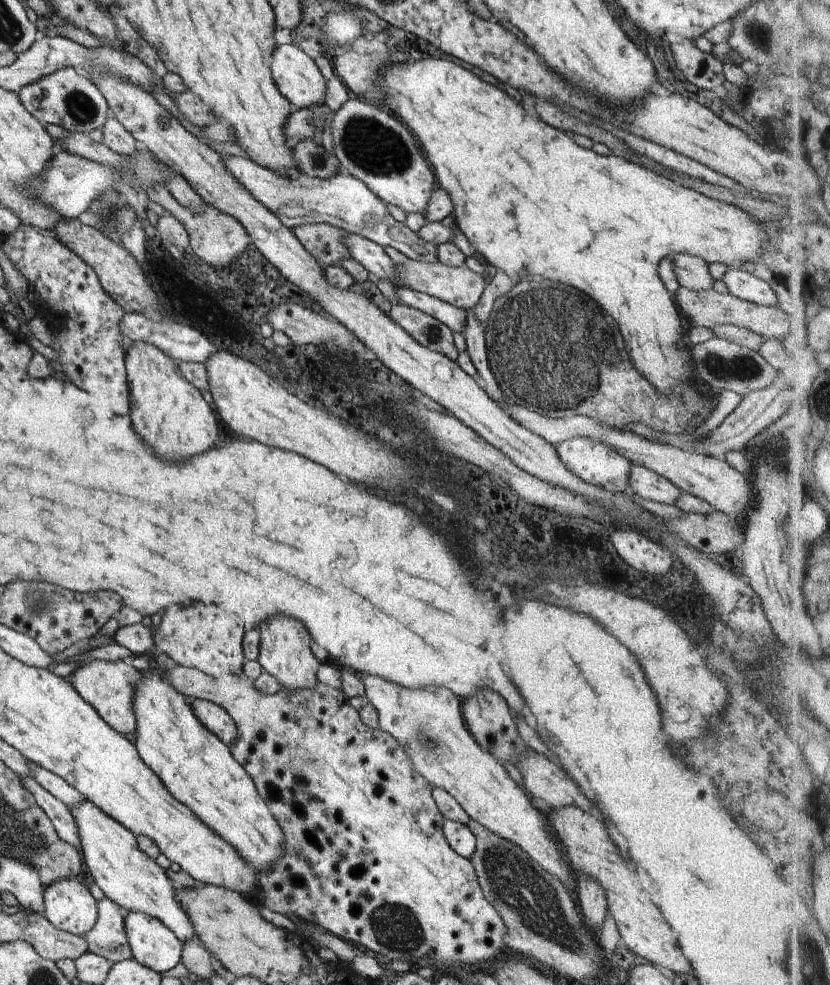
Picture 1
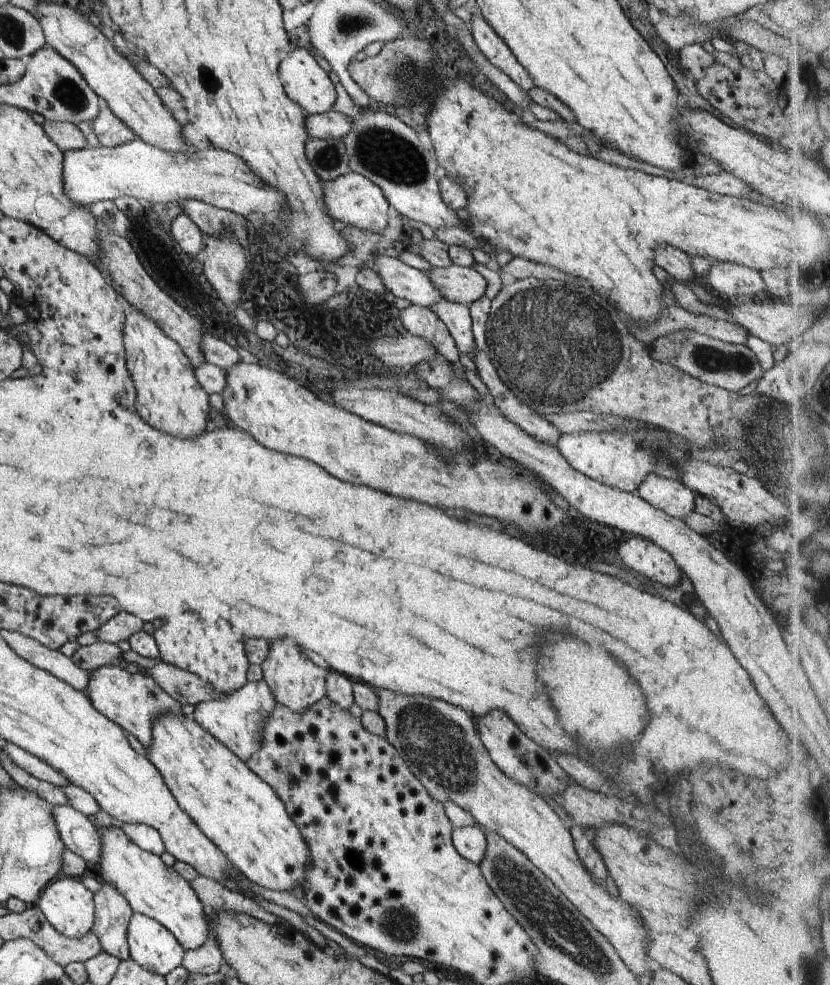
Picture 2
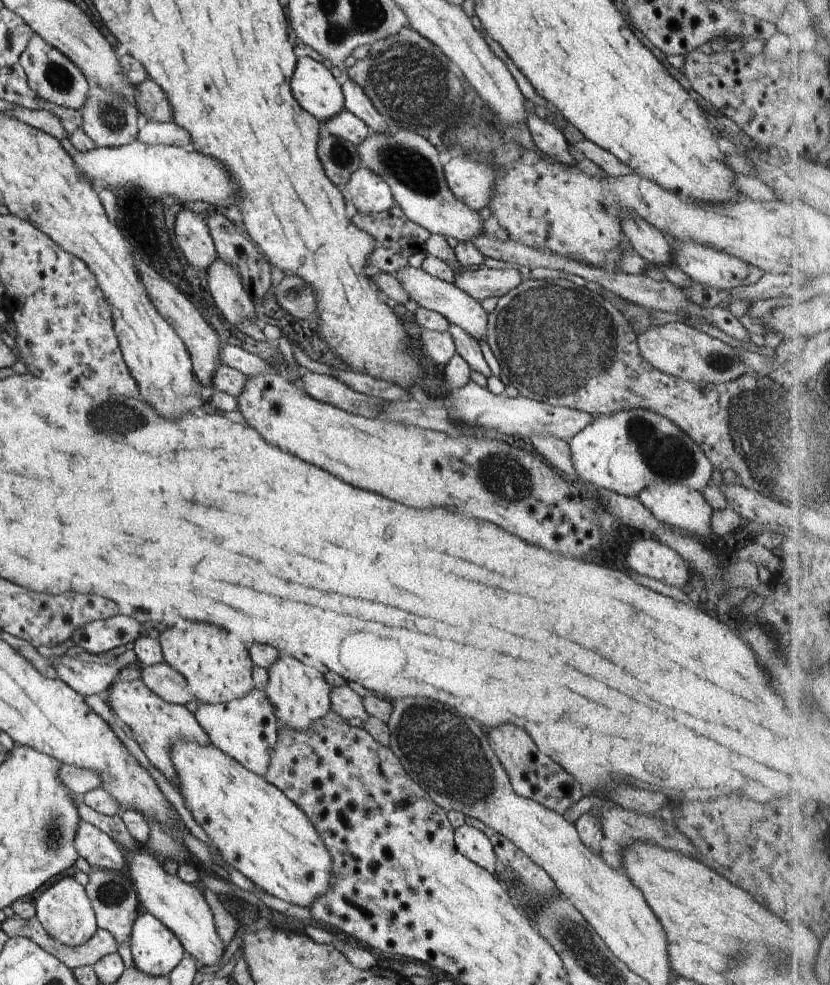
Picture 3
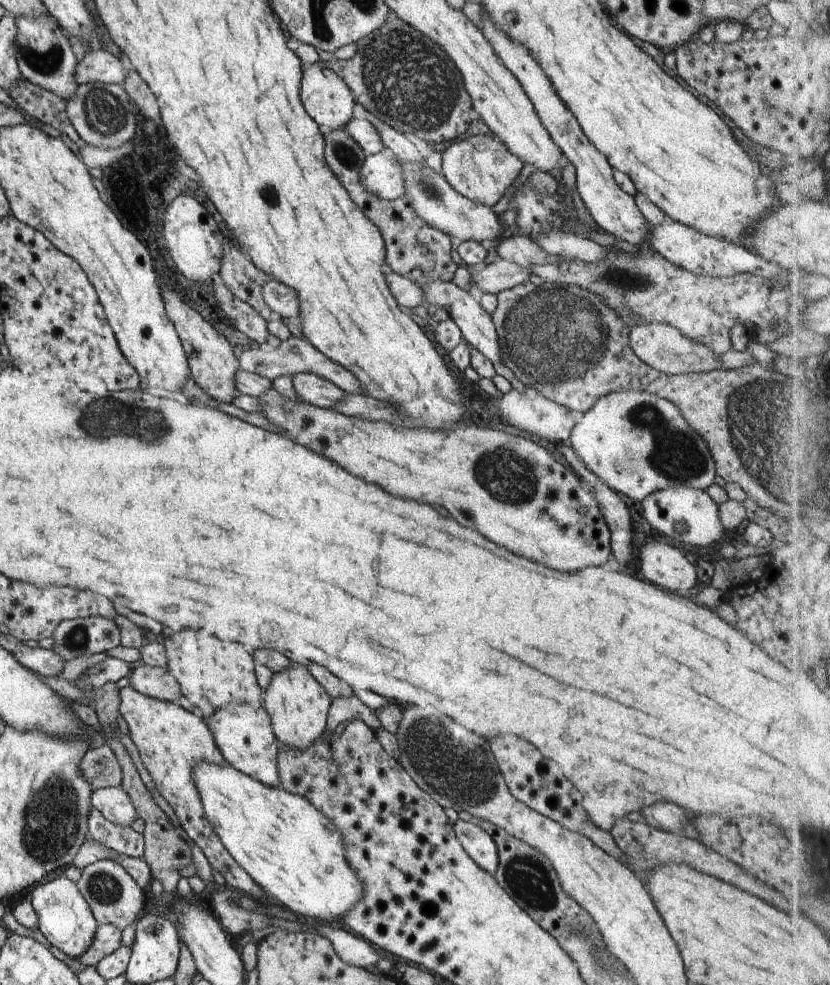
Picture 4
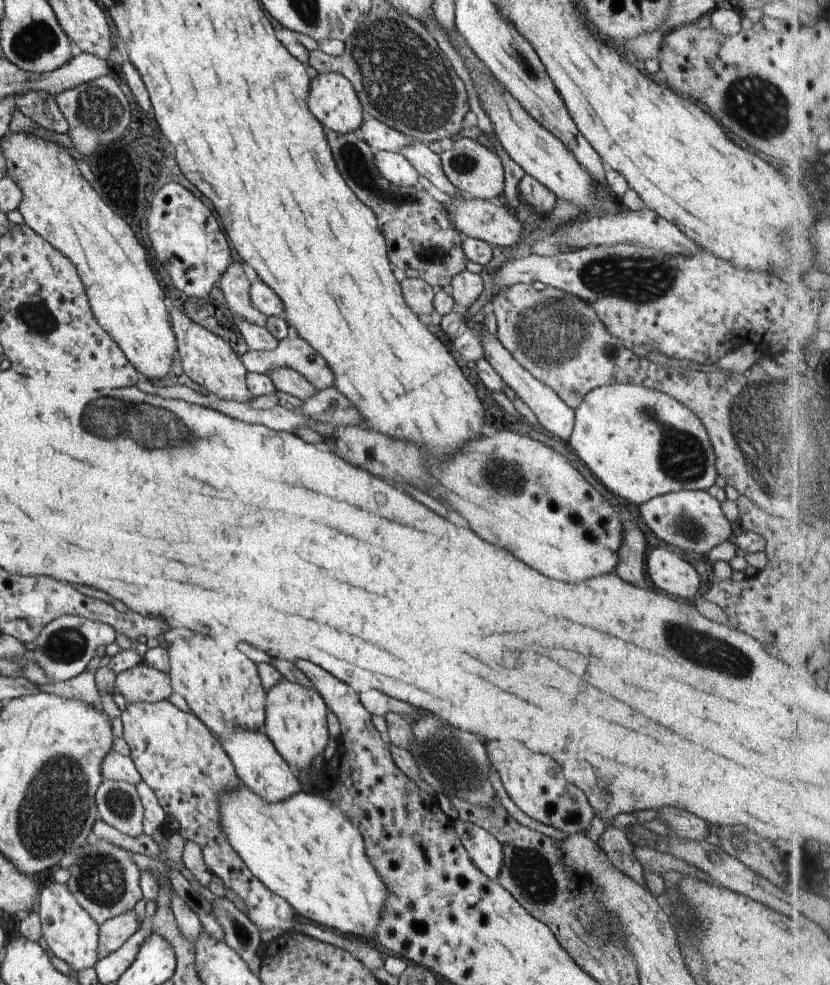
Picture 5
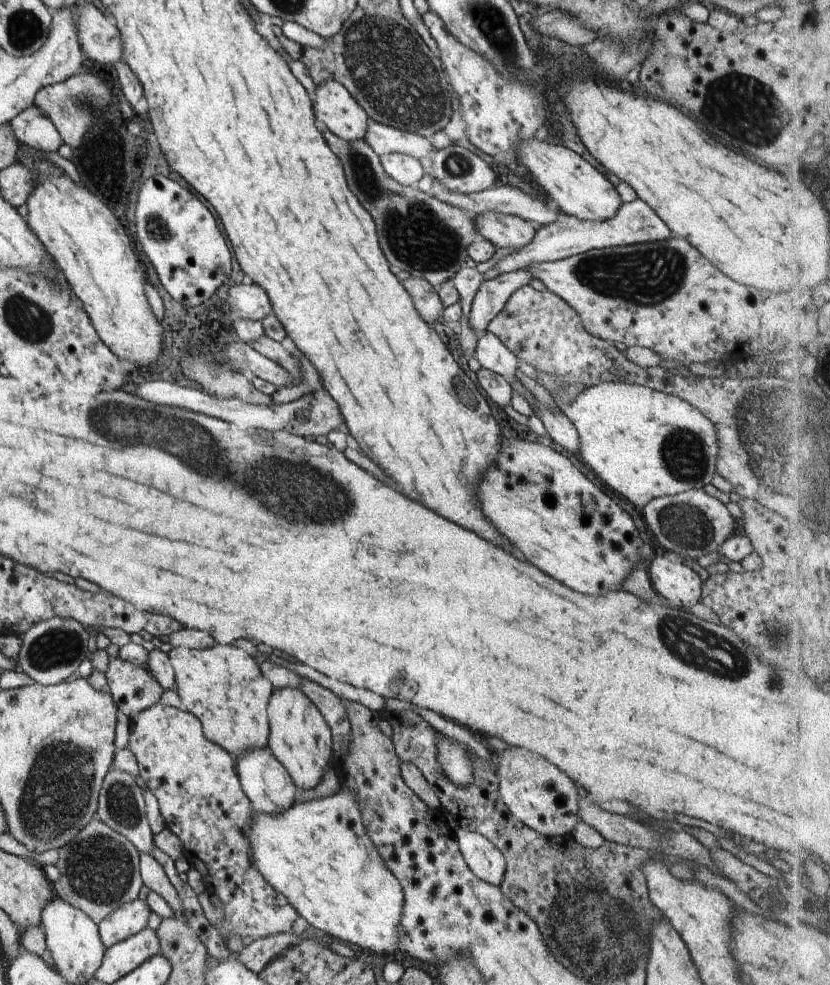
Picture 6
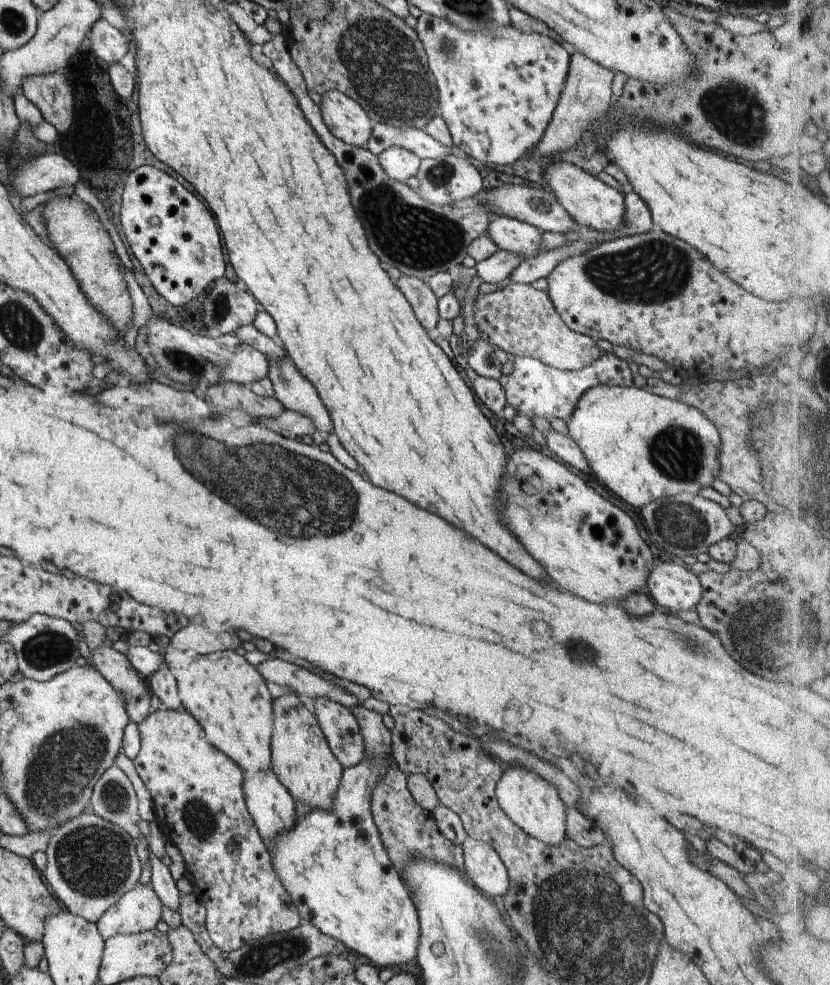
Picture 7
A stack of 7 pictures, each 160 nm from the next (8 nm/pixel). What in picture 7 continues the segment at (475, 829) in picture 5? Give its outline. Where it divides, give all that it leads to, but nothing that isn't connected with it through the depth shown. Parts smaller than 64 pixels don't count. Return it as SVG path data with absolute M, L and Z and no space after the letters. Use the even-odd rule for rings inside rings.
M467 837L461 844L466 876L490 898L499 900L508 892L510 879L502 860L490 844Z

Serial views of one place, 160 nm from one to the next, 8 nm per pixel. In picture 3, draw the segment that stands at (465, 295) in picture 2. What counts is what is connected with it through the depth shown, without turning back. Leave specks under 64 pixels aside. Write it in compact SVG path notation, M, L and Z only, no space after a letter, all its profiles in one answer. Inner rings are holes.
M481 266L480 269L472 271L456 270L453 283L481 303L488 297L500 298L516 288L523 281L521 275L515 266L508 270Z

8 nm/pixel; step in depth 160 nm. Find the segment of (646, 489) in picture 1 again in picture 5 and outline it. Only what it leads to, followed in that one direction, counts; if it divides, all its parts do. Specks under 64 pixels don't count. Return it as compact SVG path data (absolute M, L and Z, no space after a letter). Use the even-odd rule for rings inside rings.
M674 491L652 497L639 506L648 528L664 542L678 546L686 552L707 554L718 544L730 540L732 523L726 518L719 500L708 491Z

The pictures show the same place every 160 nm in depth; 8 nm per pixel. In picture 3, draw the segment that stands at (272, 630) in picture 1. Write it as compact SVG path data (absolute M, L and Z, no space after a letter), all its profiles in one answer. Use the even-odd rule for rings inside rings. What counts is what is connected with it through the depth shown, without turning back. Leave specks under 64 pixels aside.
M279 652L267 671L269 677L265 691L280 724L303 731L331 710L331 686L315 667L302 663L288 653Z

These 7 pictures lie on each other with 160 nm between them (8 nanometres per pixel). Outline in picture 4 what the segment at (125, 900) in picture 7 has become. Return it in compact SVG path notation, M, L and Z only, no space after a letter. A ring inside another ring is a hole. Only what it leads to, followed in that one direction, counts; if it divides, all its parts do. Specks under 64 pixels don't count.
M114 924L98 925L92 945L78 958L80 964L96 967L100 960L122 946L122 930Z

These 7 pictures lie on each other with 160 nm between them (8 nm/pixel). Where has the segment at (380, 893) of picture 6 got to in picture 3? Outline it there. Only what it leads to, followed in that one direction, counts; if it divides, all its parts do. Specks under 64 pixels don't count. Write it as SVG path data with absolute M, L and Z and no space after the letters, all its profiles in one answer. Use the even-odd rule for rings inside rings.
M176 741L171 746L171 761L186 808L230 866L242 872L262 891L290 904L310 908L313 900L329 889L332 878L330 853L308 817L279 788L212 744Z

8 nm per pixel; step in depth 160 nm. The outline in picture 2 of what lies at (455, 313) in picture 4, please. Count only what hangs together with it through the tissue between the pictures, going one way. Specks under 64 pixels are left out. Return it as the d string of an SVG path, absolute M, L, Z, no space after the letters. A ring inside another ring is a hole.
M377 255L371 268L395 297L406 298L413 305L431 308L444 299L425 273L408 266L397 257Z

